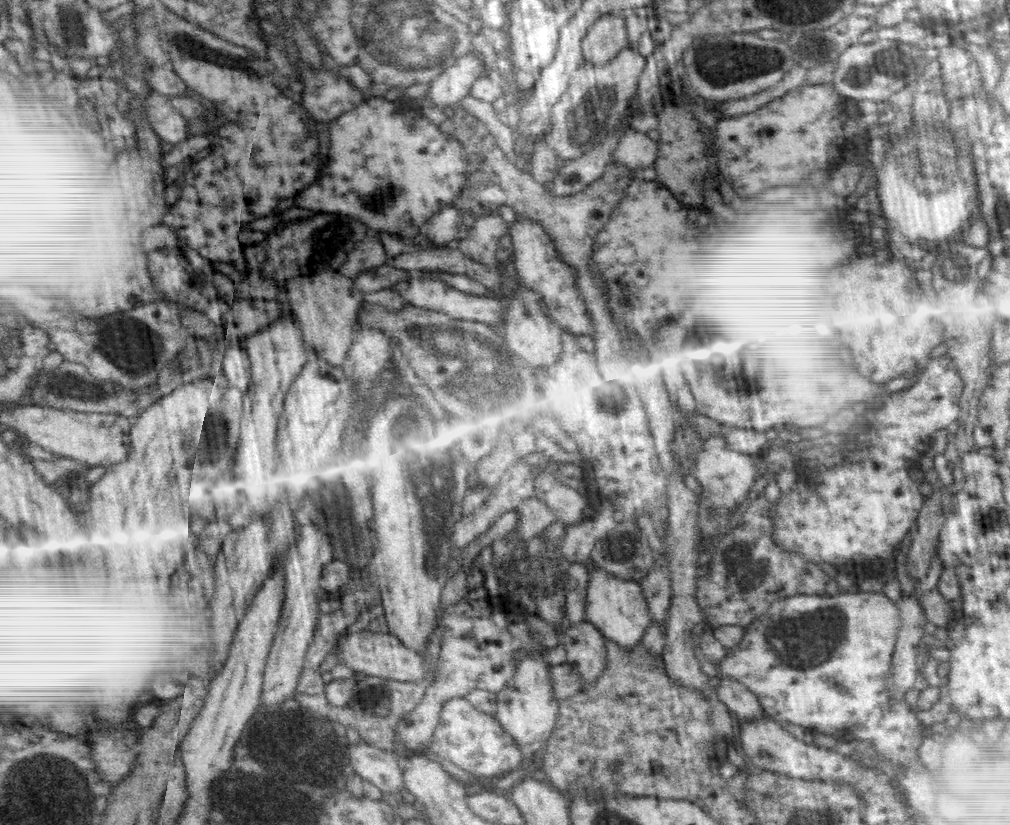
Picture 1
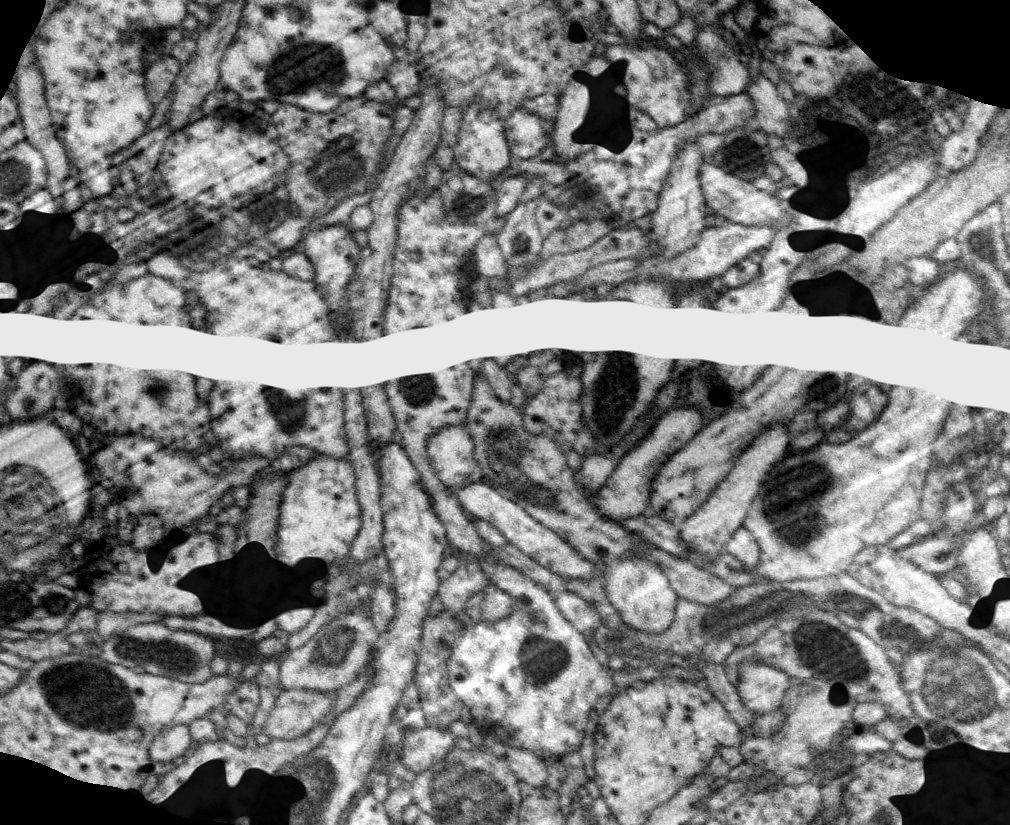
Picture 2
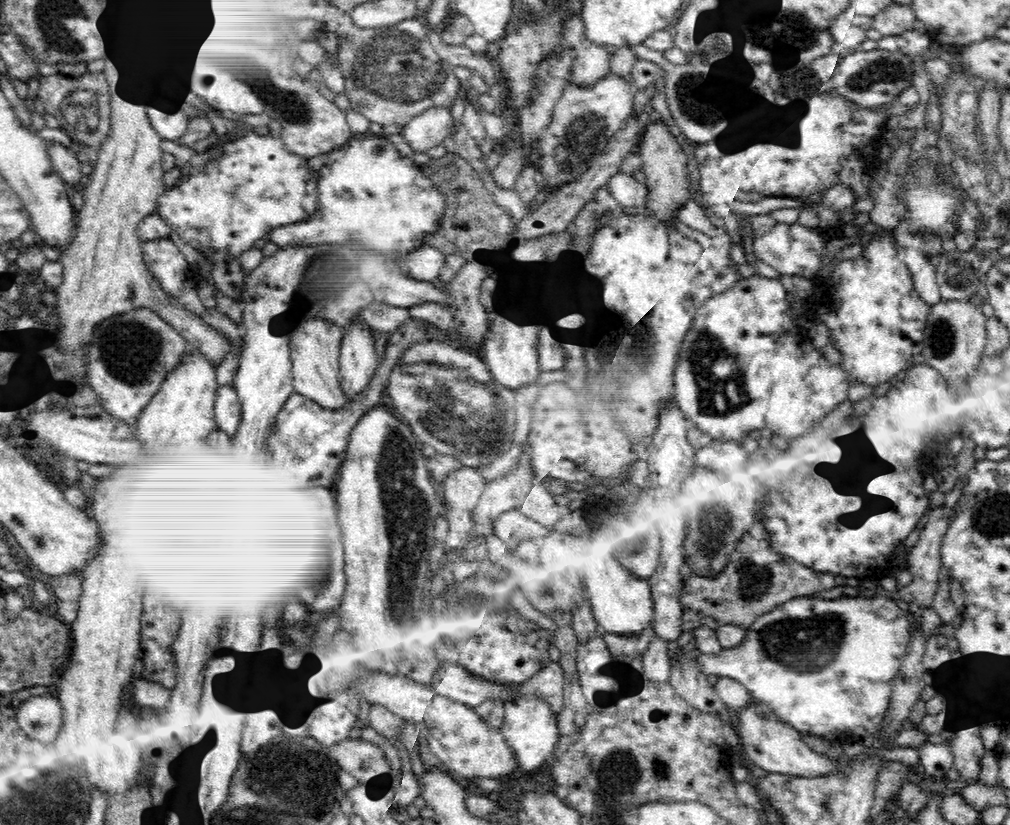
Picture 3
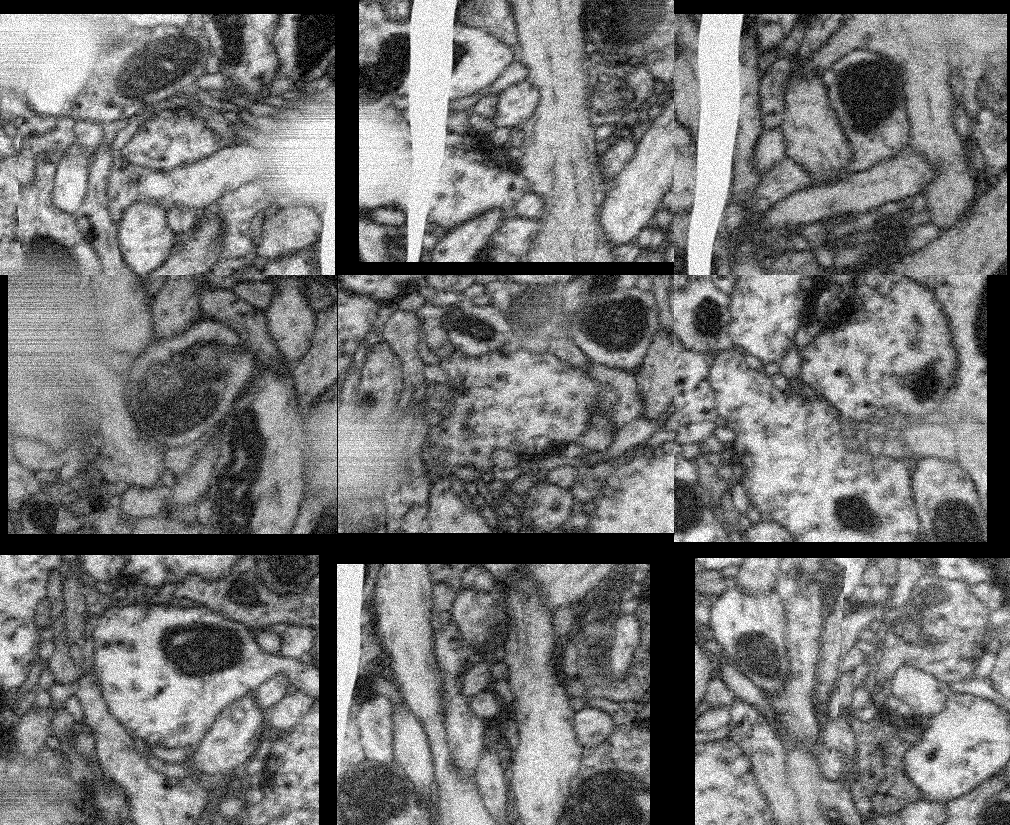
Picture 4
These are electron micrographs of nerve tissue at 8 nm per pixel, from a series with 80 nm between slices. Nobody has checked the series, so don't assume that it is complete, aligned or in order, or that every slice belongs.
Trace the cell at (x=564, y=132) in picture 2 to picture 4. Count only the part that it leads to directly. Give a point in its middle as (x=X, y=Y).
(x=145, y=240)

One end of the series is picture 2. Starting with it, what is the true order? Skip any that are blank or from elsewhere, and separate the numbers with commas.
2, 1, 3, 4

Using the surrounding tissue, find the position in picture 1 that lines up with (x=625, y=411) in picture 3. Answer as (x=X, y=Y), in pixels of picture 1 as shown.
(x=639, y=397)

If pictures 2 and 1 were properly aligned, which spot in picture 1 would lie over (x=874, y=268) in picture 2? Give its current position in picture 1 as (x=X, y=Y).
(x=211, y=631)

